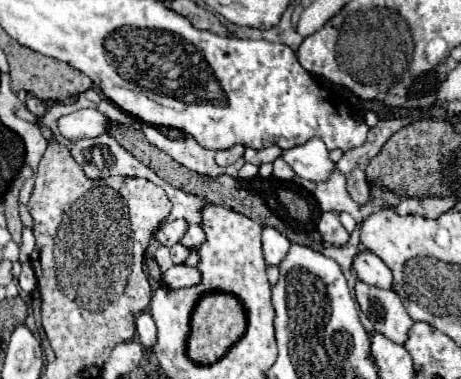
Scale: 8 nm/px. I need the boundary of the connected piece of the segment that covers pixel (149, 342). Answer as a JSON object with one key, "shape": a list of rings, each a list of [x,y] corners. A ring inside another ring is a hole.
{"shape":[[[142,312],[136,316],[136,332],[138,332],[140,344],[144,346],[144,350],[152,352],[156,344],[156,324],[148,312]]]}

